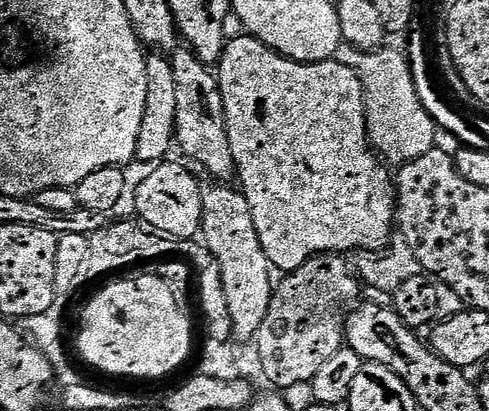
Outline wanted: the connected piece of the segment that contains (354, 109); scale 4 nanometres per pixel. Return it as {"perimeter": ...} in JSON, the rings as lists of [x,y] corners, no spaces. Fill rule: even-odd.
{"perimeter":[[[239,34],[227,41],[224,53],[220,55],[218,75],[222,102],[226,106],[226,130],[230,138],[230,150],[234,150],[236,176],[239,191],[244,193],[250,206],[250,214],[254,218],[254,230],[258,230],[258,242],[262,242],[262,250],[266,250],[266,258],[273,269],[287,274],[298,270],[312,256],[325,254],[349,254],[348,252],[376,254],[389,247],[394,236],[394,221],[396,218],[396,190],[393,177],[383,168],[381,157],[374,151],[368,138],[368,119],[364,113],[364,87],[358,74],[350,66],[333,58],[317,64],[303,64],[282,56],[272,48],[267,48],[255,36]]]}

